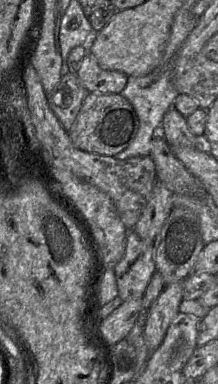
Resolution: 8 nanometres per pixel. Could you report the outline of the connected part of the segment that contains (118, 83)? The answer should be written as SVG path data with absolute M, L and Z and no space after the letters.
M89 51L82 59L76 75L90 93L120 94L128 81L128 76L123 72L102 69Z

